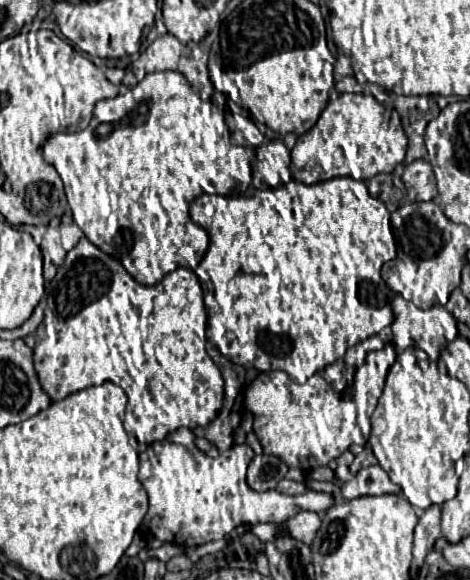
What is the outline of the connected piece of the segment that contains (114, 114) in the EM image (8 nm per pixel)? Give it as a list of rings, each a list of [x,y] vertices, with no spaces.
[[[161,71],[147,75],[135,89],[129,89],[125,95],[99,101],[85,131],[57,133],[49,137],[43,145],[43,157],[61,175],[69,207],[73,211],[73,221],[93,245],[97,245],[97,223],[93,223],[93,219],[97,219],[97,181],[101,187],[105,185],[111,205],[111,215],[105,221],[105,235],[111,239],[113,257],[123,263],[127,273],[137,283],[155,285],[177,267],[195,269],[209,249],[207,231],[189,219],[190,205],[195,197],[199,197],[199,191],[203,191],[199,181],[207,177],[221,195],[243,193],[252,182],[250,161],[255,160],[255,151],[231,145],[223,110],[210,100],[206,103],[202,101],[181,73]]]

